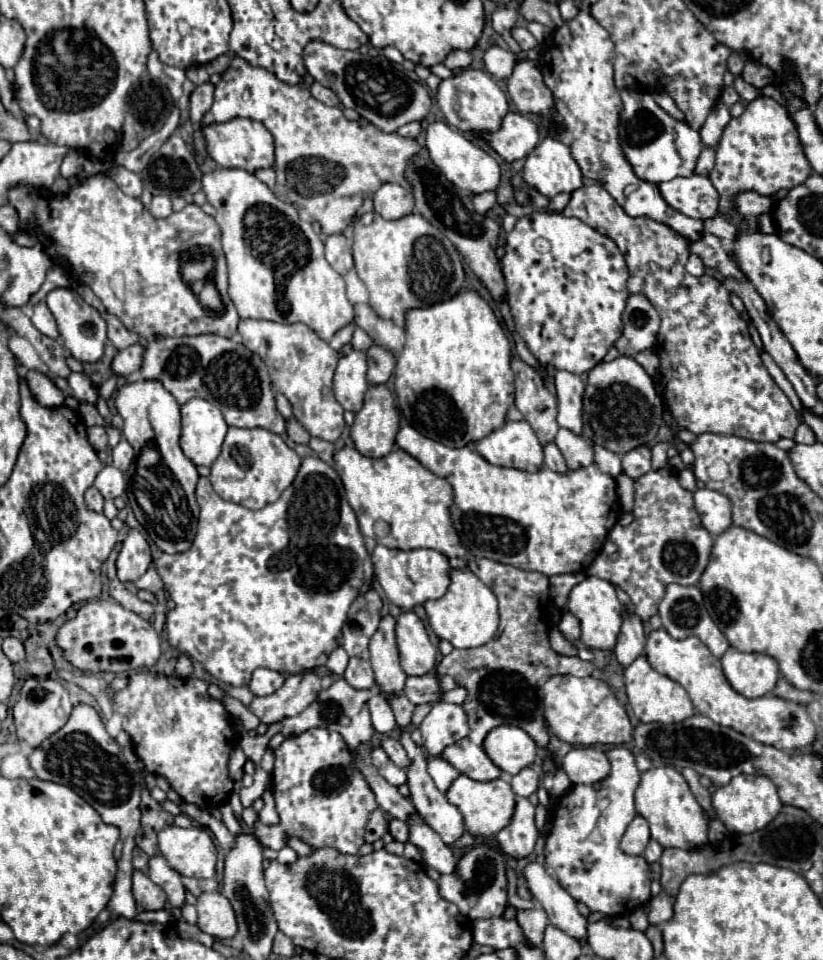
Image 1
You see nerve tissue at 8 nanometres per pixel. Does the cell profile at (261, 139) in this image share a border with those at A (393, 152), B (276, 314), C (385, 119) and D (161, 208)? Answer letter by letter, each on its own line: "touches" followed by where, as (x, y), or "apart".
A: touches (253, 120)
B: touches (236, 167)
C: apart
D: apart

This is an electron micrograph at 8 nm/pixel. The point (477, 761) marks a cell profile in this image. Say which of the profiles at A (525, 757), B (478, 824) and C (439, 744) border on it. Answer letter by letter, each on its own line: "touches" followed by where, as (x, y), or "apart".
A: touches (493, 761)
B: touches (480, 780)
C: touches (451, 744)

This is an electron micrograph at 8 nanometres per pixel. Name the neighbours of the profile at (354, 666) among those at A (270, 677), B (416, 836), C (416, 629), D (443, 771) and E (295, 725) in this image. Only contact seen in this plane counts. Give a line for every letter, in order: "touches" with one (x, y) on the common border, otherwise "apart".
A: apart
B: apart
C: apart
D: apart
E: touches (353, 686)

